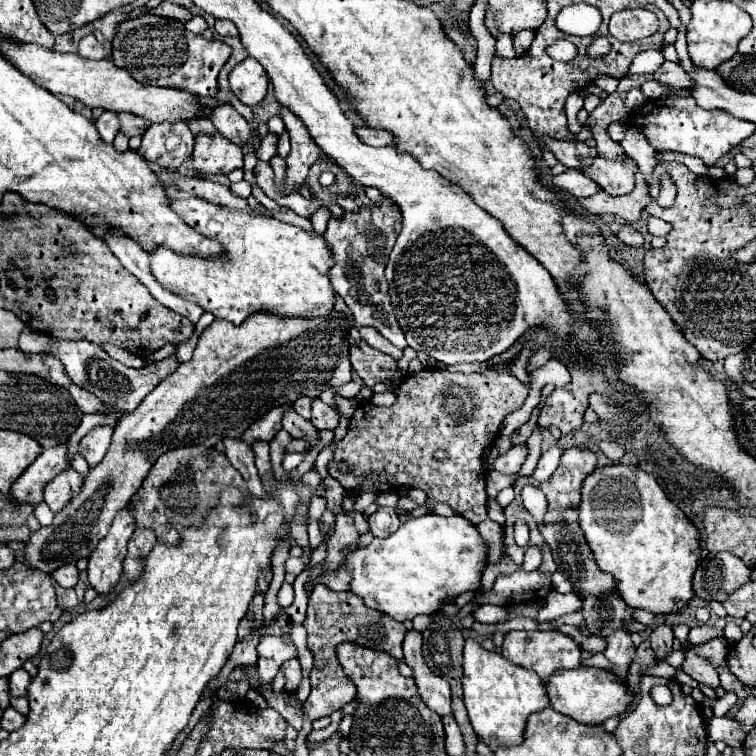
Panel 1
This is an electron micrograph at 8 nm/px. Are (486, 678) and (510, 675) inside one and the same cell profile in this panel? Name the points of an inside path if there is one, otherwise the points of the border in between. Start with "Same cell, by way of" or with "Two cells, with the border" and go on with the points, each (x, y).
Same cell, by way of (509, 683)

